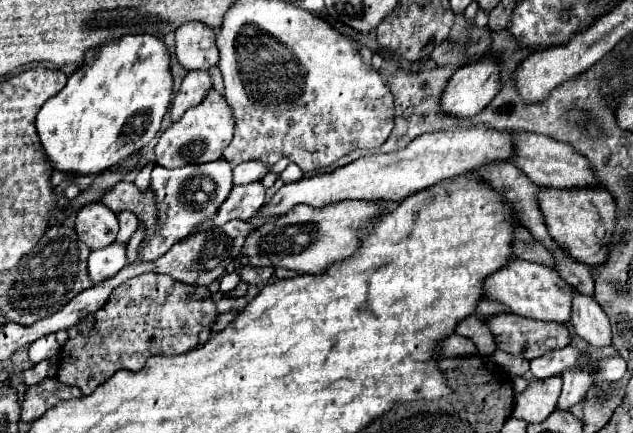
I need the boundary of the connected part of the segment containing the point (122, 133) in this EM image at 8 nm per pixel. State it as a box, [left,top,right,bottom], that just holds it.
[35,35,173,175]

